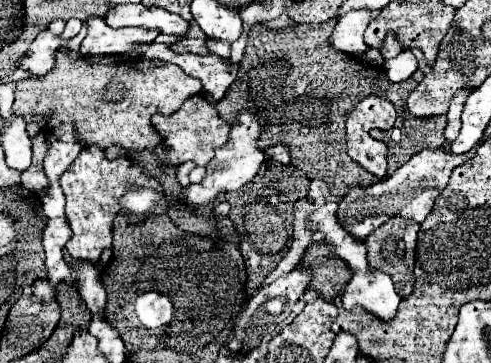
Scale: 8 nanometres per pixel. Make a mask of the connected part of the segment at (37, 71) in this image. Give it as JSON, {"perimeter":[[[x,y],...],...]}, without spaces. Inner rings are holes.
{"perimeter":[[[70,19],[66,23],[66,29],[60,35],[54,35],[52,31],[42,31],[30,45],[28,53],[18,61],[18,69],[24,69],[30,73],[30,77],[42,77],[44,73],[50,73],[54,69],[56,53],[60,47],[64,47],[74,35],[78,35],[82,29],[82,23],[78,19]]]}

